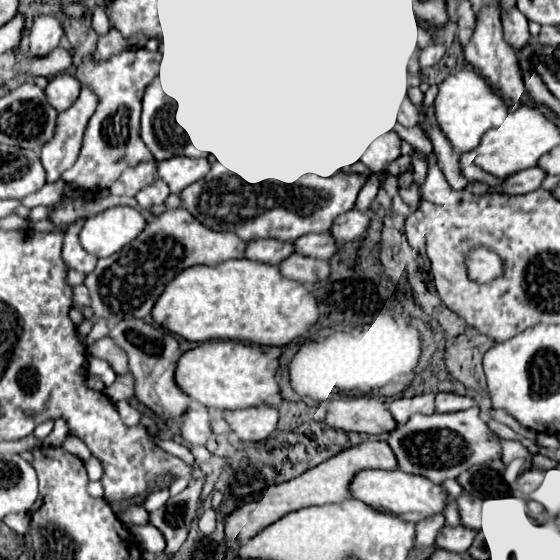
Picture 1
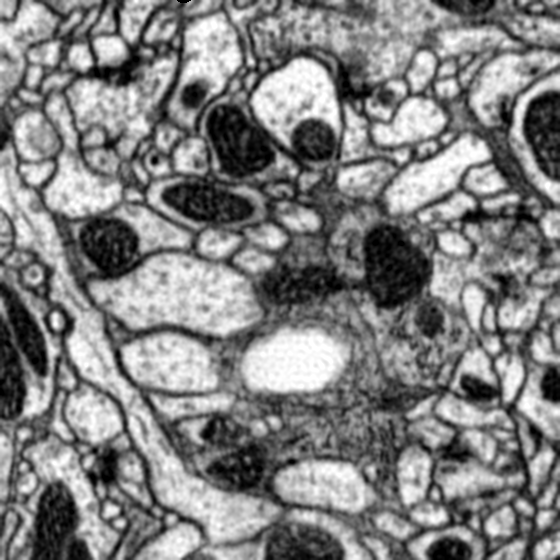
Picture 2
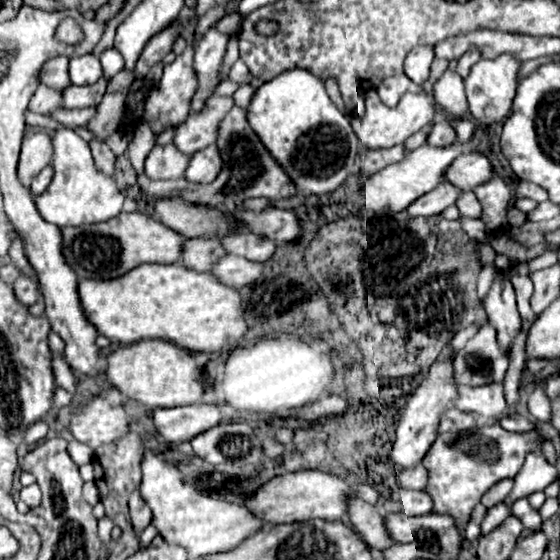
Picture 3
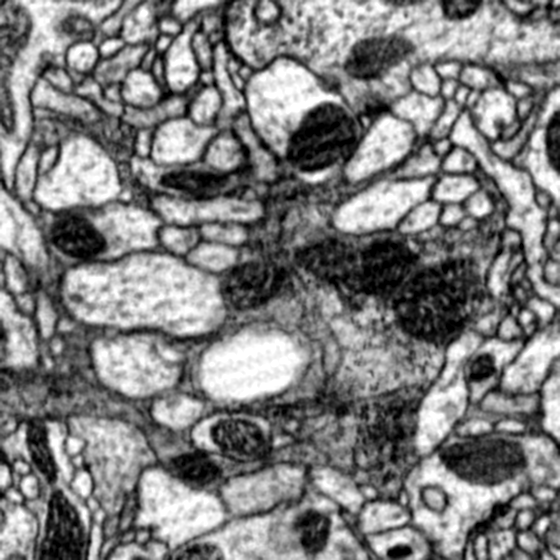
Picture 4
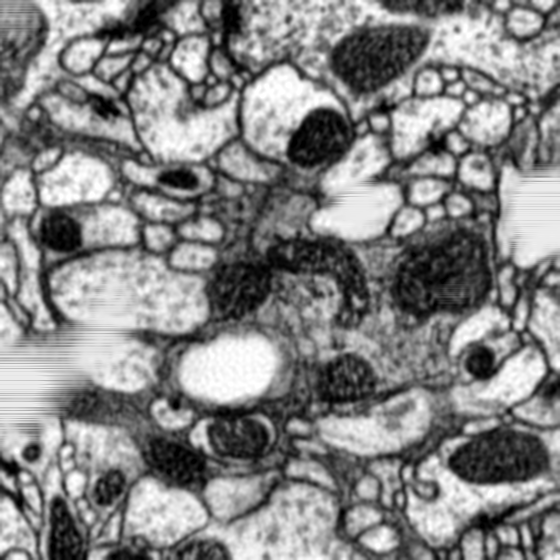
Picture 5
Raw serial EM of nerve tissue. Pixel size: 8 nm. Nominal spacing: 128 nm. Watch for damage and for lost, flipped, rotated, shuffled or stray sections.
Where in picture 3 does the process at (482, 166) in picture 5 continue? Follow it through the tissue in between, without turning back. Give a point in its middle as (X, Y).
(442, 134)

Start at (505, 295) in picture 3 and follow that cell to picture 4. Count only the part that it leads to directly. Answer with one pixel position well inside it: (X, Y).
(510, 255)

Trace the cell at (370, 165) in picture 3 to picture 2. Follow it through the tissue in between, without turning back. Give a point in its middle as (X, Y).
(364, 181)

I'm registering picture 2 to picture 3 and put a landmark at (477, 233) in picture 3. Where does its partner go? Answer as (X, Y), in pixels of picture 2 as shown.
(479, 245)

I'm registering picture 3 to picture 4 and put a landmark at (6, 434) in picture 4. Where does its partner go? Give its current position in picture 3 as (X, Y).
(8, 446)

